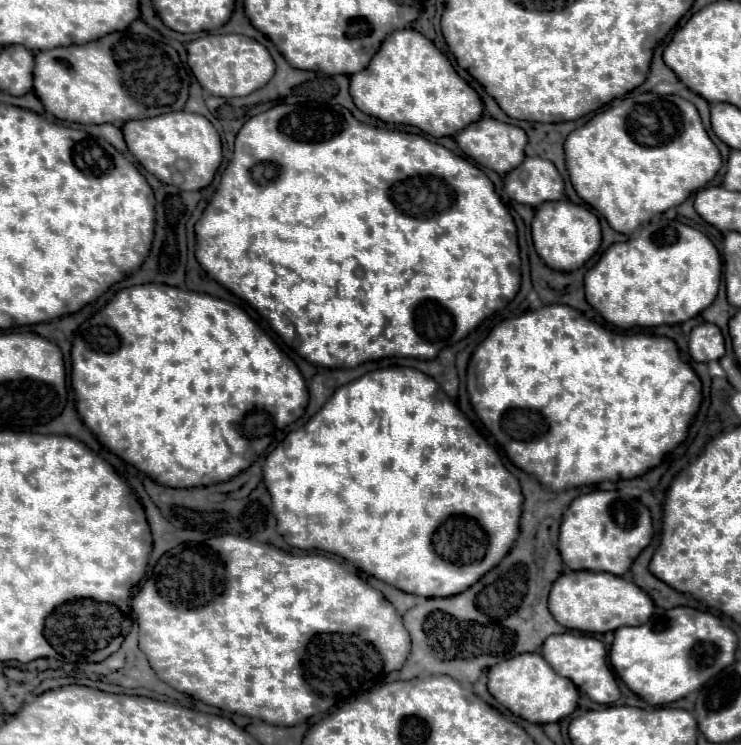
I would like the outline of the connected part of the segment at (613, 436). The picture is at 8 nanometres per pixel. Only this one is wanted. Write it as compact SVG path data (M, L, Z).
M548 304L538 310L530 310L522 316L508 318L500 322L488 338L476 348L476 352L470 358L468 364L468 394L472 400L472 406L482 420L482 424L490 430L490 434L504 446L508 458L512 464L522 468L526 474L534 476L538 482L552 490L566 490L576 486L588 486L598 484L604 480L616 482L616 478L636 478L652 470L662 462L662 458L672 452L678 444L684 442L688 424L694 418L694 414L700 408L702 402L702 382L696 376L696 372L690 368L690 364L680 360L678 346L672 338L666 336L650 336L650 334L626 334L608 330L604 326L598 326L590 320L586 320L576 308L564 306L564 304Z

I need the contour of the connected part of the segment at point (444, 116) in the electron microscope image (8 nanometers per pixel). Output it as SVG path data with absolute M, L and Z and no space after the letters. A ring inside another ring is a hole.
M414 28L390 34L366 70L350 76L350 94L358 110L390 124L408 124L434 138L456 136L482 116L482 100L474 88L456 74L450 60Z

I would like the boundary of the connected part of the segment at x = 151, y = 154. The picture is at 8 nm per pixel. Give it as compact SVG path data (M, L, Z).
M170 112L158 118L130 120L122 126L132 156L158 180L180 190L202 190L212 180L222 162L222 142L212 122L200 114Z

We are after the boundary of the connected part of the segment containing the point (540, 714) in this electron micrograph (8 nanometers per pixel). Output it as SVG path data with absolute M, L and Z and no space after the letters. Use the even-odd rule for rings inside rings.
M538 652L518 654L498 666L492 666L488 670L488 690L512 714L534 724L558 722L570 716L578 706L578 690L574 682L556 674Z

